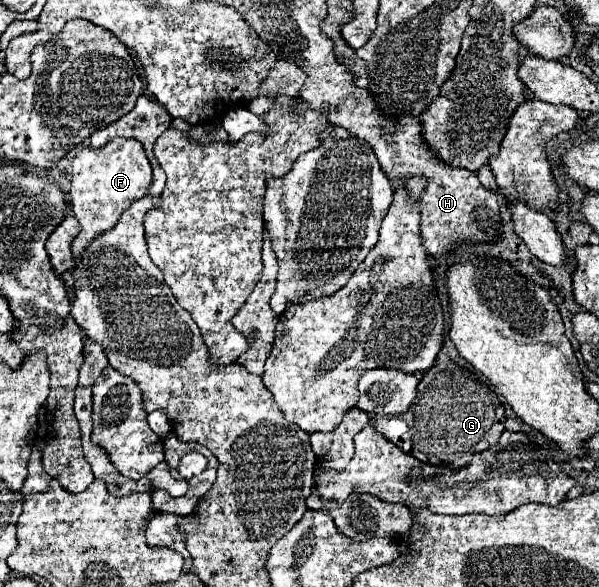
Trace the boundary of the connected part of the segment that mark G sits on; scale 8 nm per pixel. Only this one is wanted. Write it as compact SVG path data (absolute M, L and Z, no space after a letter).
M451 361L439 363L423 375L409 413L403 413L403 417L375 417L373 427L421 463L461 469L471 463L473 453L499 443L505 431L505 411L497 393L485 381Z

